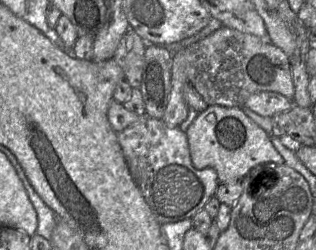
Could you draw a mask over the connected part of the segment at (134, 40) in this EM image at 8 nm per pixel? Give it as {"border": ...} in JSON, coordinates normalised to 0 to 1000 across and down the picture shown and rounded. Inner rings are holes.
{"border":[[[415,112],[383,152],[354,228],[389,280],[392,324],[437,356],[449,324],[459,168]]]}

